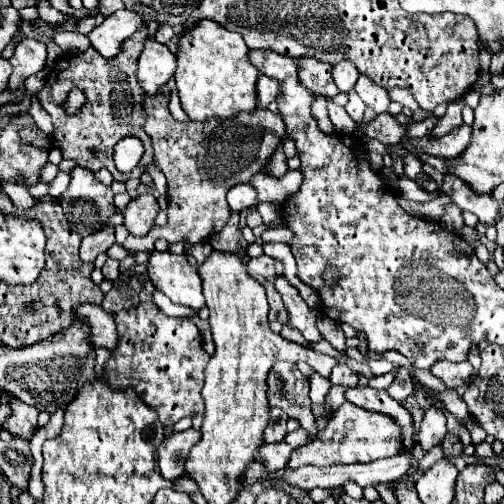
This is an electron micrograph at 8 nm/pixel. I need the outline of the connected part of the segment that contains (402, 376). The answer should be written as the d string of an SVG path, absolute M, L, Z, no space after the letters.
M399 368L399 370L397 370L397 378L395 378L393 384L387 388L387 394L389 394L393 400L397 400L397 402L403 402L407 396L413 394L413 380L411 380L407 368Z

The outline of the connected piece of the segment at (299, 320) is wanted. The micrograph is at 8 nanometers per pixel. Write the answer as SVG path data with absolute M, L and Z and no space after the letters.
M283 276L277 278L275 286L277 286L277 290L279 290L279 294L281 294L287 310L289 310L289 316L291 316L289 324L295 326L309 344L321 342L323 336L321 336L321 332L317 330L317 324L315 324L315 322L317 322L317 316L315 316L315 312L305 304L305 300L299 296L297 288L293 288L293 286L287 282L287 278L283 278Z

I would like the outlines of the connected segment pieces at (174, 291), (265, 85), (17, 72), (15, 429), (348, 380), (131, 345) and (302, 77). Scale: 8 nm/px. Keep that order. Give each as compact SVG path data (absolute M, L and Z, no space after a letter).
M153 250L147 262L147 274L155 288L171 298L171 302L185 304L195 310L205 306L201 278L197 268L191 266L185 256Z
M259 76L259 80L257 80L257 106L267 108L275 100L277 92L279 92L279 82L273 82L267 76Z
M23 38L17 44L13 56L9 58L13 66L13 74L9 78L9 92L17 92L31 74L43 70L45 58L47 58L47 46L41 40Z
M13 398L13 412L11 412L11 418L7 418L3 430L15 434L21 440L31 440L31 436L39 428L37 414L39 414L39 410L35 406L29 406L29 404Z
M337 364L337 366L333 368L329 380L331 380L331 384L339 384L339 386L349 388L349 386L357 386L357 380L359 380L359 378L357 378L357 374L351 372L351 368L347 368L345 364Z
M139 302L137 306L129 310L121 310L115 314L115 324L117 324L117 346L115 352L111 352L111 360L105 362L103 368L103 380L117 388L133 388L139 398L153 410L157 412L159 420L167 424L175 424L177 420L185 416L195 416L203 412L203 398L201 398L201 388L203 388L203 370L209 362L209 354L203 350L201 334L199 328L189 320L189 318L171 318L165 316L153 302Z
M299 58L297 66L299 66L299 82L307 90L321 94L325 98L333 98L335 94L339 94L339 88L335 86L335 82L331 78L329 64L317 62L315 58Z

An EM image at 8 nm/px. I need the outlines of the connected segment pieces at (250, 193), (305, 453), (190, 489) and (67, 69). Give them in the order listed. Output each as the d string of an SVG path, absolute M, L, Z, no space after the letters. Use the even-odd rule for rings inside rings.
M235 184L229 192L227 192L227 202L231 206L231 210L241 212L247 208L255 208L259 204L257 200L257 192L251 184Z
M351 402L333 412L327 428L309 444L297 448L289 458L289 468L299 466L333 466L333 464L359 464L373 462L377 458L397 456L399 450L399 428L391 418L383 414L371 414L369 410L357 408Z
M184 476L172 482L173 482L173 489L175 491L184 492L187 494L199 491L197 484Z
M143 24L123 46L117 58L103 58L101 54L95 54L95 50L85 50L85 52L67 52L59 58L59 62L53 66L49 72L45 86L39 90L37 100L41 108L51 116L53 128L63 132L63 142L57 144L65 160L73 160L83 168L89 168L89 156L87 150L89 146L99 150L97 160L93 160L95 168L107 168L111 174L115 174L115 164L113 164L113 146L125 138L125 136L137 136L145 144L143 158L137 166L137 170L145 170L153 162L153 150L151 150L151 140L143 132L143 122L145 122L145 110L143 110L143 100L145 92L137 82L137 58L143 50L143 42L147 40L147 24ZM71 90L83 90L87 96L87 102L81 106L81 110L75 116L67 116L63 110L63 104L67 100L67 94Z

